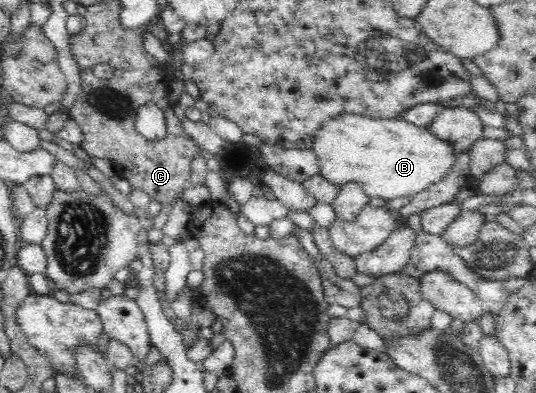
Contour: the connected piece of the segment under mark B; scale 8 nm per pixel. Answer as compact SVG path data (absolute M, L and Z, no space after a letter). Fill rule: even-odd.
M341 113L335 119L329 119L327 123L323 123L321 129L317 131L317 137L313 139L311 150L317 156L319 173L325 179L336 186L353 182L362 183L365 193L370 198L386 200L403 196L412 197L420 191L425 191L433 183L443 181L451 173L456 156L451 144L433 135L426 127L413 125L401 117L373 119L353 113Z

